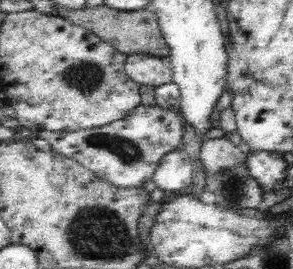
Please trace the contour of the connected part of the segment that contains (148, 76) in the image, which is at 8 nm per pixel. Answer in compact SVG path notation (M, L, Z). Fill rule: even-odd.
M128 55L125 73L130 81L144 86L160 87L173 82L173 70L170 61L153 56Z

